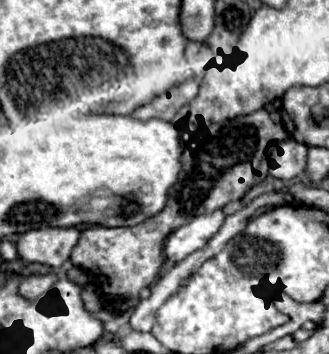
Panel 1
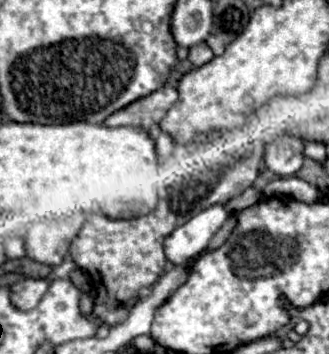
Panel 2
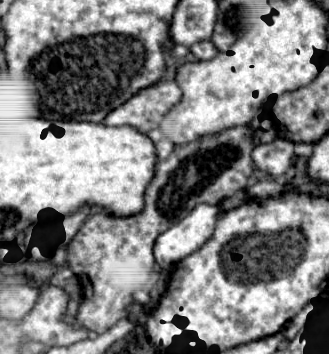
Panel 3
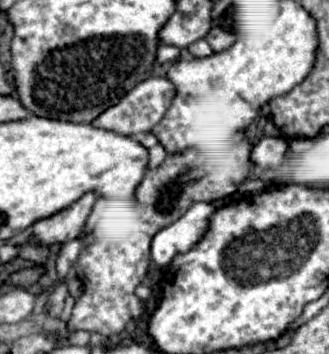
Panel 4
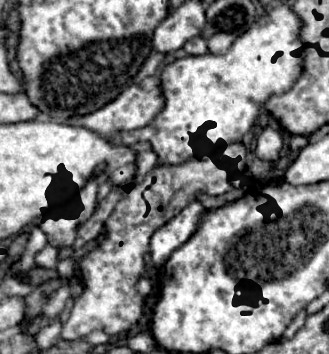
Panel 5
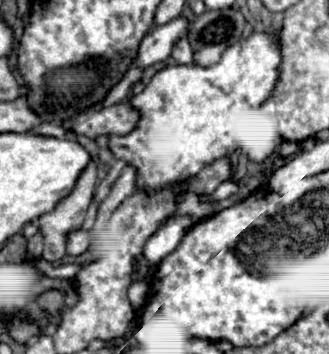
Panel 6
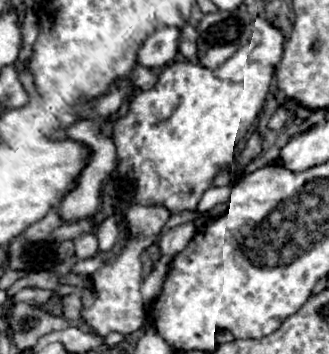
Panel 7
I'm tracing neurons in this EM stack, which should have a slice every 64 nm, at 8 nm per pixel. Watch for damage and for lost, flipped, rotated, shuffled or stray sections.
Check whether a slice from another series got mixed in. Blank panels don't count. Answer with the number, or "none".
none

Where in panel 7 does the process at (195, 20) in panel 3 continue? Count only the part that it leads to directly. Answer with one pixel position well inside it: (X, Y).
(161, 50)

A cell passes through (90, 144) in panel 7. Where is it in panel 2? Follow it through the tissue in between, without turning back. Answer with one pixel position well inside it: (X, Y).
(48, 243)

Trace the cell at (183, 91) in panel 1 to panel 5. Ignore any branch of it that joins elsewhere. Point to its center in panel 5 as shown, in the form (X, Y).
(134, 108)

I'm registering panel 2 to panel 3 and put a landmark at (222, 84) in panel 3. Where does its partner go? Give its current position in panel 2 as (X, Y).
(214, 87)

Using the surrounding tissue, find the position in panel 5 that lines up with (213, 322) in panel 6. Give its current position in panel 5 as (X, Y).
(205, 332)

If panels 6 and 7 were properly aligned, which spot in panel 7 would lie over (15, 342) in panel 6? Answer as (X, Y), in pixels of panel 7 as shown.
(27, 339)

